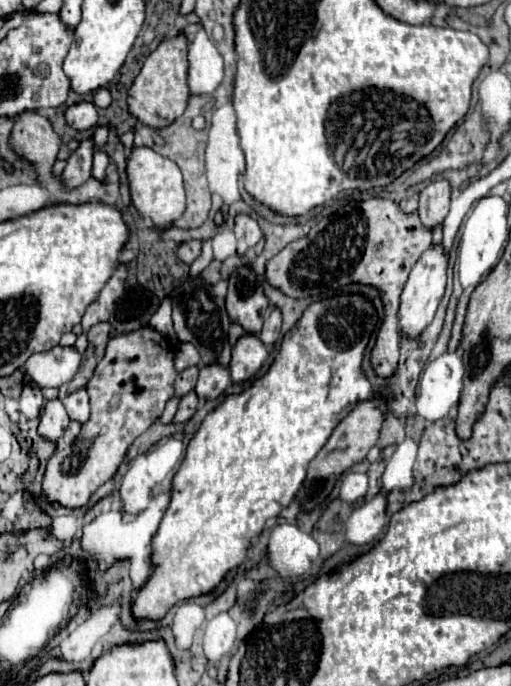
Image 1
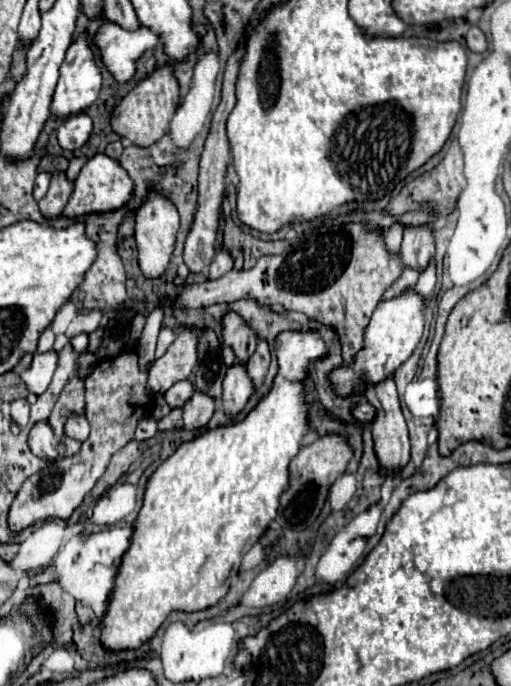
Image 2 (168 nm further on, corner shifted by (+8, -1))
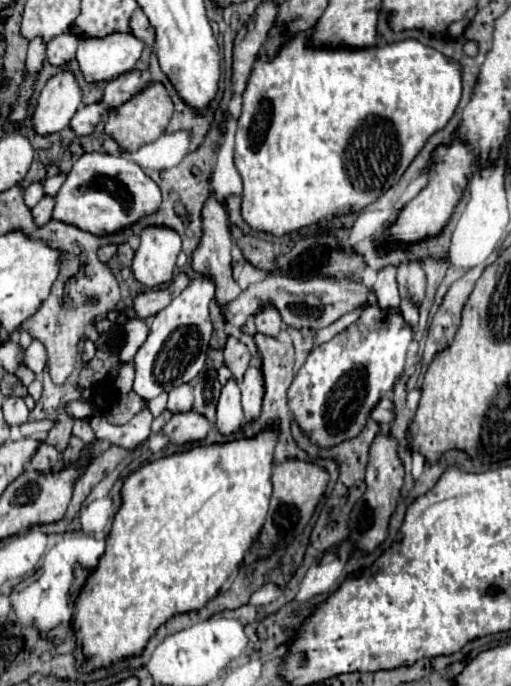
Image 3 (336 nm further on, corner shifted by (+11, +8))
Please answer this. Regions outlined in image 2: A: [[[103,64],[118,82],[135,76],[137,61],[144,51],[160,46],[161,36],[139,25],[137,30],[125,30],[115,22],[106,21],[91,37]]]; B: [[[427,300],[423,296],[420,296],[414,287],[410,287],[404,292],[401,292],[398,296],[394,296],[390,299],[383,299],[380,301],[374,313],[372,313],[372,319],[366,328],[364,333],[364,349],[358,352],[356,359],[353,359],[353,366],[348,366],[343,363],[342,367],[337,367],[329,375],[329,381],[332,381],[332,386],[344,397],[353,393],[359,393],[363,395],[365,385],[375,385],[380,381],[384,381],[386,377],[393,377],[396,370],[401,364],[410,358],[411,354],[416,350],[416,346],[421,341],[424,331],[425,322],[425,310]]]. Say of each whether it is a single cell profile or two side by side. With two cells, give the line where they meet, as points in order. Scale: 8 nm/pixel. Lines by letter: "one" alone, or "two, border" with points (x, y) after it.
A: one
B: one

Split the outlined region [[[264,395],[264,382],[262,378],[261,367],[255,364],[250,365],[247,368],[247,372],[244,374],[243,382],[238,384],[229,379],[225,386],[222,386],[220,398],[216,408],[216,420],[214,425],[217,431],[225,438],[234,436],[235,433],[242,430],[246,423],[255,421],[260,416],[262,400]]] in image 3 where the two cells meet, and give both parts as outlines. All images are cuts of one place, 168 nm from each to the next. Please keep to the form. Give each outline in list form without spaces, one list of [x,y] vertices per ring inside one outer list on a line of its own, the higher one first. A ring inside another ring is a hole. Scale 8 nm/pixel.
[[[255,364],[247,368],[240,383],[241,405],[245,423],[255,421],[260,416],[264,395],[264,382],[261,367]]]
[[[233,378],[229,379],[225,386],[222,386],[214,425],[225,438],[234,436],[246,425],[241,405],[240,384]]]

